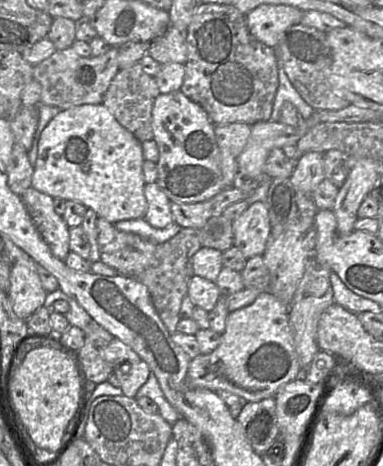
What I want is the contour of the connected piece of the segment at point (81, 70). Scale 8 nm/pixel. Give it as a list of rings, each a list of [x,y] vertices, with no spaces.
[[[112,46],[97,57],[82,57],[72,47],[68,47],[56,50],[51,56],[34,65],[33,76],[42,88],[41,104],[65,110],[83,104],[103,103],[109,85],[119,70],[118,47]]]

